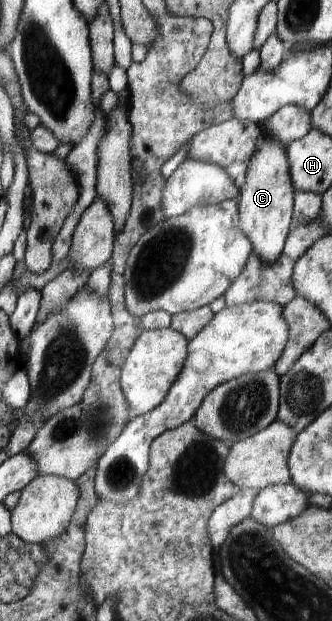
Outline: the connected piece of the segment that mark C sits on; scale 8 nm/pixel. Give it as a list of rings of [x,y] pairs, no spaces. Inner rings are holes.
[[[269,136],[268,141],[255,153],[250,167],[247,169],[245,183],[241,186],[242,197],[239,197],[238,219],[242,233],[253,247],[253,253],[265,264],[272,265],[278,261],[288,241],[289,231],[292,231],[291,215],[293,210],[292,179],[289,179],[289,159],[281,143]]]

